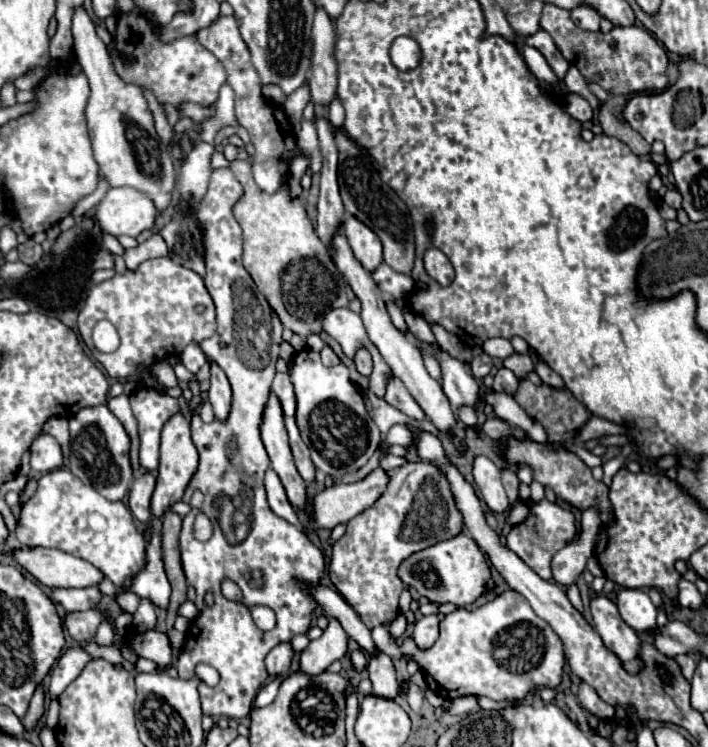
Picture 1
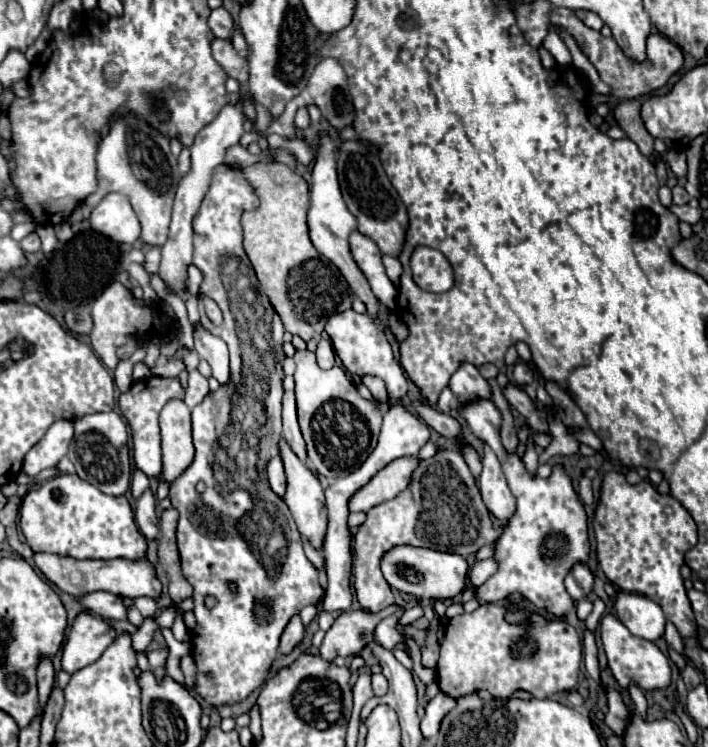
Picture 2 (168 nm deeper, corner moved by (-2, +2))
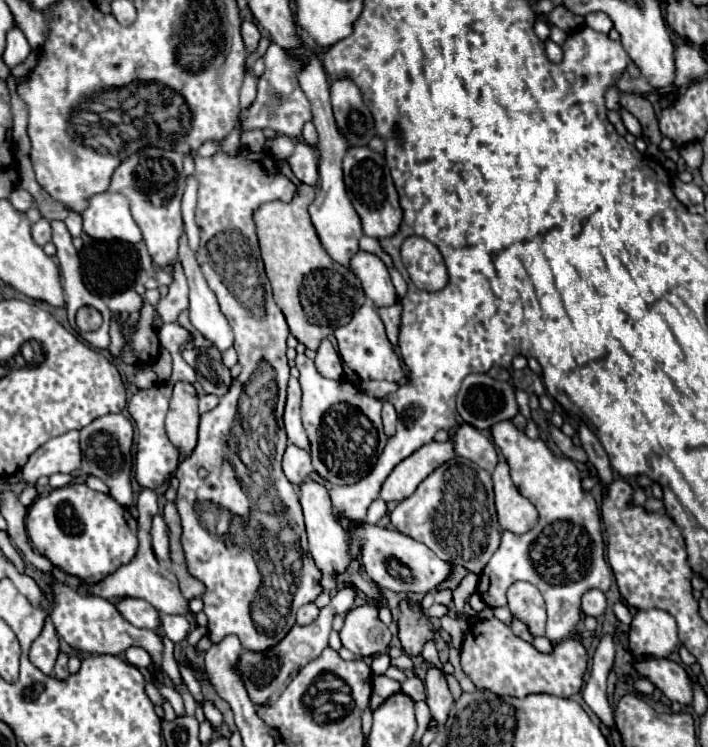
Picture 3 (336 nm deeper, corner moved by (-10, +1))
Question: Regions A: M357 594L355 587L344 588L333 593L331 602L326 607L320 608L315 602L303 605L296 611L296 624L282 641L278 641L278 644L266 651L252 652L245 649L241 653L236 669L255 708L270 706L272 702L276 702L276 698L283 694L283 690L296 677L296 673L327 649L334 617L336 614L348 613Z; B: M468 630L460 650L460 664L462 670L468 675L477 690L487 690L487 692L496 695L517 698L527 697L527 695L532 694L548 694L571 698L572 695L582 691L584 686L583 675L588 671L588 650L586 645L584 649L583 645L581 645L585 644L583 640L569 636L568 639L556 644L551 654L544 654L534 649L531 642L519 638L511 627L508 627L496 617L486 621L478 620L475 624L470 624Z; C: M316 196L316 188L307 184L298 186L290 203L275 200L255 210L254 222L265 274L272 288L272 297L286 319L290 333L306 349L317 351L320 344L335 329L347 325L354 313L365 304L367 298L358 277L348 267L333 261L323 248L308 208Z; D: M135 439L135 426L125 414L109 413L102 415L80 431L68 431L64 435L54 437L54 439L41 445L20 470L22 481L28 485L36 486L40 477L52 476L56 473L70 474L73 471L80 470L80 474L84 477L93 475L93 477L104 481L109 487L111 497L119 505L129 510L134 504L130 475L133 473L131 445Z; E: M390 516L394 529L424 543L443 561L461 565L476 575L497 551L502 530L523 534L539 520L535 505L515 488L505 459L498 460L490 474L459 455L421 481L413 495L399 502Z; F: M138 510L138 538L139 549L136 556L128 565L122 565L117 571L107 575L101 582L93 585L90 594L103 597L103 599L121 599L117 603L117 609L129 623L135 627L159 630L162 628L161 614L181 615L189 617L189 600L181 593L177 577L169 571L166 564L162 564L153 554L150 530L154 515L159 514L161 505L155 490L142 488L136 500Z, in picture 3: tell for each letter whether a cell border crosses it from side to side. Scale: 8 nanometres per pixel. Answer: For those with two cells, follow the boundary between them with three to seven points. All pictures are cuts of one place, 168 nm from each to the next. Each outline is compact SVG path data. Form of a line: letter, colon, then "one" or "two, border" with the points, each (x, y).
A: two, border (320, 608), (318, 615), (311, 622), (308, 624), (296, 624)
B: one
C: one
D: two, border (80, 431), (80, 450), (80, 469)
E: two, border (492, 474), (493, 504), (496, 519), (501, 530)
F: two, border (124, 598), (142, 598), (161, 613)

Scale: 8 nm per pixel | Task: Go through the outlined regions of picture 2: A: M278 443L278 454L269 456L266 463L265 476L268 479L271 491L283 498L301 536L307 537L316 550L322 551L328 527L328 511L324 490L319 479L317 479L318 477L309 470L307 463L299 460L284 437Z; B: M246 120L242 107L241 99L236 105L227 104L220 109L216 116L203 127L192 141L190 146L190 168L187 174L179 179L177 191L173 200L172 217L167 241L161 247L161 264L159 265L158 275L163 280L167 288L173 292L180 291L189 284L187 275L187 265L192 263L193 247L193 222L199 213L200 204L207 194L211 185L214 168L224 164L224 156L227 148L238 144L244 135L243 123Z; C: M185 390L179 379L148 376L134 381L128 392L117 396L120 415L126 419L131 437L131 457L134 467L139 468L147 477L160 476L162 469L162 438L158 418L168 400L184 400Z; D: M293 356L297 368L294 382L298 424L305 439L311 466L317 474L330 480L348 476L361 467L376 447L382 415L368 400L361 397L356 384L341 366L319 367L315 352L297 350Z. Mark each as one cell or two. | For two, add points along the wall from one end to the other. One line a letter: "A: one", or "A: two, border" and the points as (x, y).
A: two, border (279, 454), (286, 481), (284, 494), (281, 496)
B: one
C: one
D: one

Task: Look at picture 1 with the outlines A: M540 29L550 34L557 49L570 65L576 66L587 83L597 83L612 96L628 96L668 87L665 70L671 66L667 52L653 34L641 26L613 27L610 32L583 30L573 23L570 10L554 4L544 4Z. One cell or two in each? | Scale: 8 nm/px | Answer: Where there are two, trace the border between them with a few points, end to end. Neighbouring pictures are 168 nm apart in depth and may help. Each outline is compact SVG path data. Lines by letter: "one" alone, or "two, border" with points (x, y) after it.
A: one

